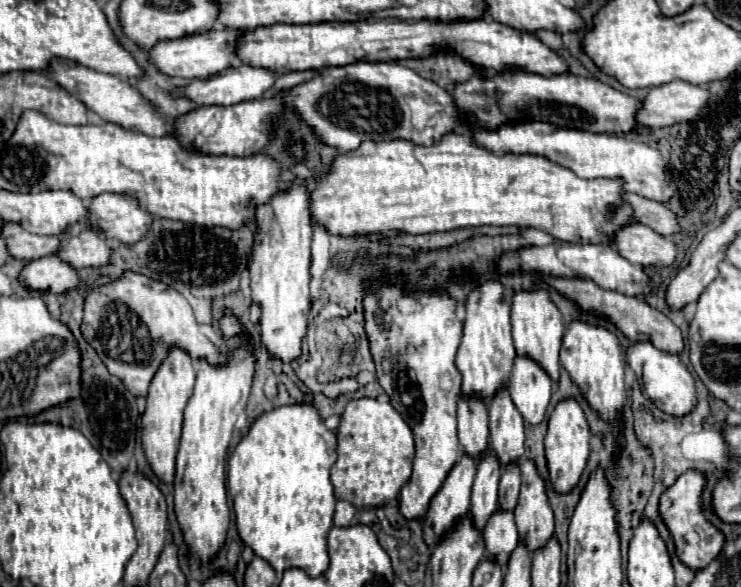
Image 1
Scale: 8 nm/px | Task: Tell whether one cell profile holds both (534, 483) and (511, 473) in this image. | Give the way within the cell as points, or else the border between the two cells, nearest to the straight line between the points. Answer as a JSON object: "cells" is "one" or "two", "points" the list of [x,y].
{"cells":"two","points":[[514,511],[516,509],[516,506],[518,505],[519,491],[521,488],[521,470],[519,467],[519,459]]}

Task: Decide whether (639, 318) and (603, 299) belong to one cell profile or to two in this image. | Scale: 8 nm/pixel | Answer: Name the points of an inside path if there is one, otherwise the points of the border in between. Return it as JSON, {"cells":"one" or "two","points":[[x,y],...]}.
{"cells":"one","points":[[622,302]]}

